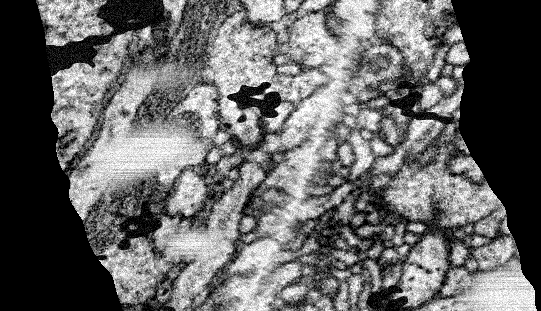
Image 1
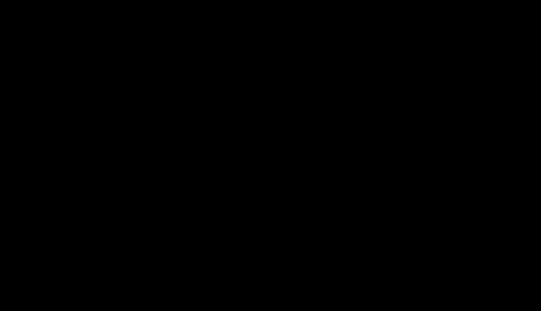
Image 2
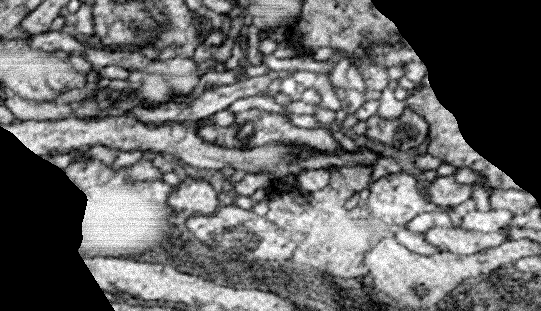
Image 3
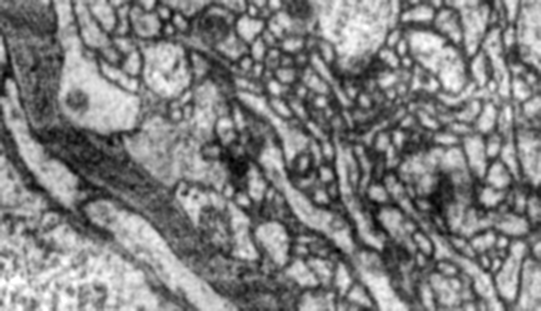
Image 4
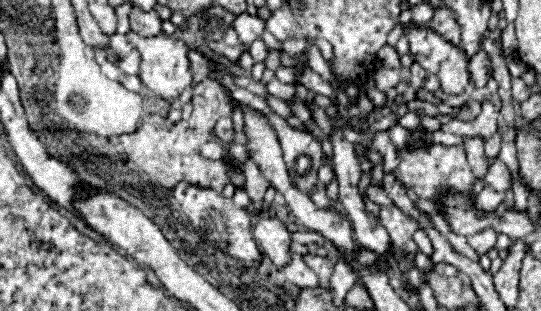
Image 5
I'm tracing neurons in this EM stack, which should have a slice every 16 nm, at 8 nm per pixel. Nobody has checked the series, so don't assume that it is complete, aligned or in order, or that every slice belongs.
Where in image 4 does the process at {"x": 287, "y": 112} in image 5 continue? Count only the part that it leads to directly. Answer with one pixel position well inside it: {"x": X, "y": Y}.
{"x": 280, "y": 106}

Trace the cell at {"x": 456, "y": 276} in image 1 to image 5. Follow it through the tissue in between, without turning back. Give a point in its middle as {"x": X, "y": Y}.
{"x": 445, "y": 23}

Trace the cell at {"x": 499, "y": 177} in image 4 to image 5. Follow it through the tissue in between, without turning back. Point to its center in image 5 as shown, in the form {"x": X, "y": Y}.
{"x": 498, "y": 178}

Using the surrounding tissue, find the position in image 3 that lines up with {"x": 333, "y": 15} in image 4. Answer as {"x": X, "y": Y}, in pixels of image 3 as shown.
{"x": 356, "y": 28}

